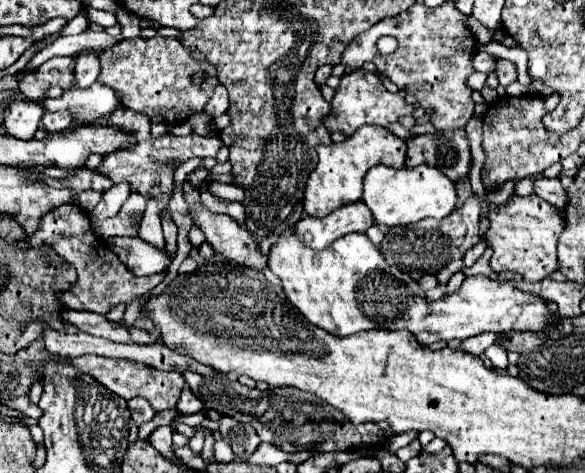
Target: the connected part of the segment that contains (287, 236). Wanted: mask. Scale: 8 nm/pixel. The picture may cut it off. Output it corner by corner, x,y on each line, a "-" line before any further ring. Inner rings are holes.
283,233
269,251
269,269
281,279
287,299
305,315
309,323
329,331
331,335
347,337
367,329
389,329
389,331
407,329
419,345
429,347
431,343
437,343
437,341
451,341
451,339
463,341
467,337
473,337
485,331
493,331
493,333
541,331
549,323
555,323
557,319
555,315
547,317
545,301
539,301
539,297
519,291
517,287
513,287
511,281
499,283
485,275
465,277
465,281
455,293
449,293
437,301
429,301
423,289
419,287
419,281
411,279
409,275
391,273
391,267
387,265
383,253
379,251
377,245
371,243
371,239
365,233
349,233
341,237
337,245
339,247
329,245
327,249
315,251
301,245
301,241
293,237
293,233

